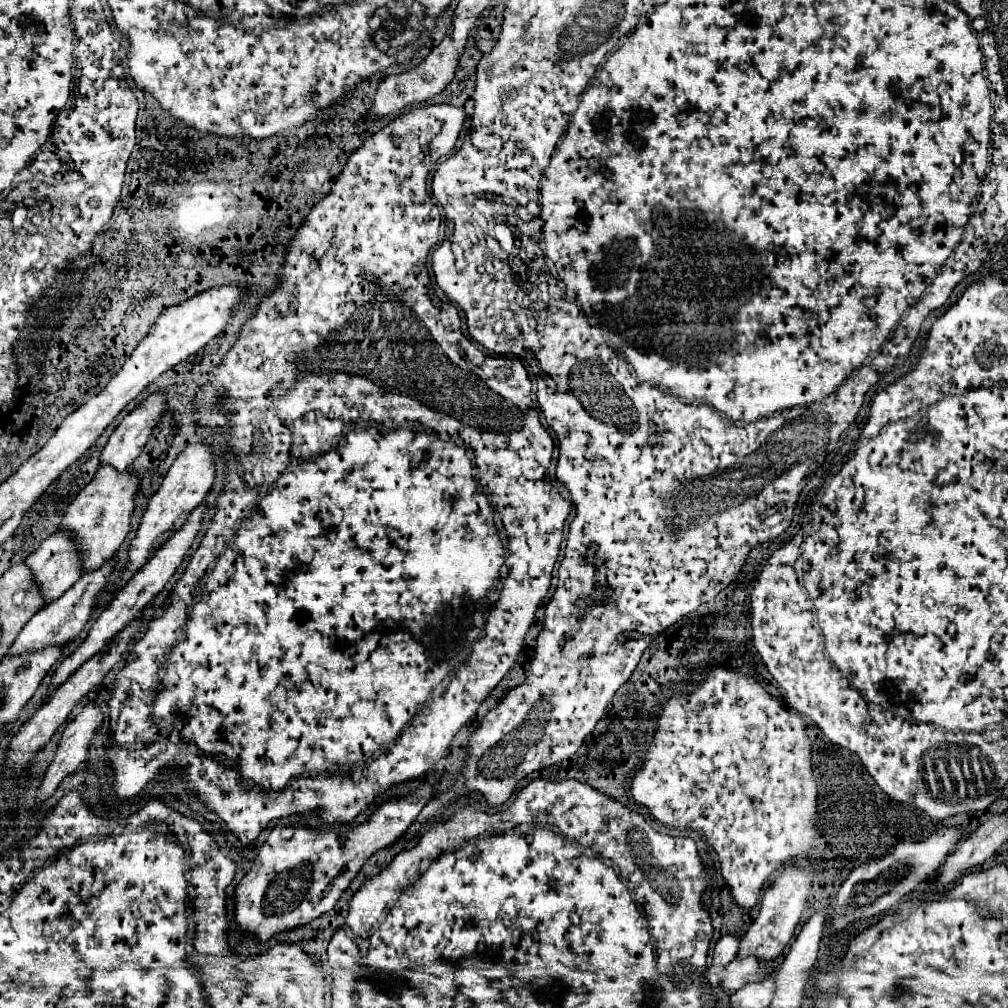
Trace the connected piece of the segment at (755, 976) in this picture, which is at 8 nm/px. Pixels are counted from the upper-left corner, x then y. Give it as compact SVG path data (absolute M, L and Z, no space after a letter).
M735 958L723 968L723 990L727 994L733 994L735 990L743 988L749 982L759 982L765 976L765 970L761 968L757 958Z

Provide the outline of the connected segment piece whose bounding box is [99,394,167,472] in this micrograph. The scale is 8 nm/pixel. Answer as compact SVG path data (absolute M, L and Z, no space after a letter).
M151 394L141 406L127 414L101 450L99 464L109 464L117 472L123 472L147 444L155 426L155 418L159 418L159 414L163 412L163 406L167 406L165 396Z

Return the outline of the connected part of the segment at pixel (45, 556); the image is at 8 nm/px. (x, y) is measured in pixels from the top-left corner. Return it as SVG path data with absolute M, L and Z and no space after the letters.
M57 532L43 540L43 544L25 560L35 586L43 594L45 606L63 596L81 578L79 552L67 532Z

